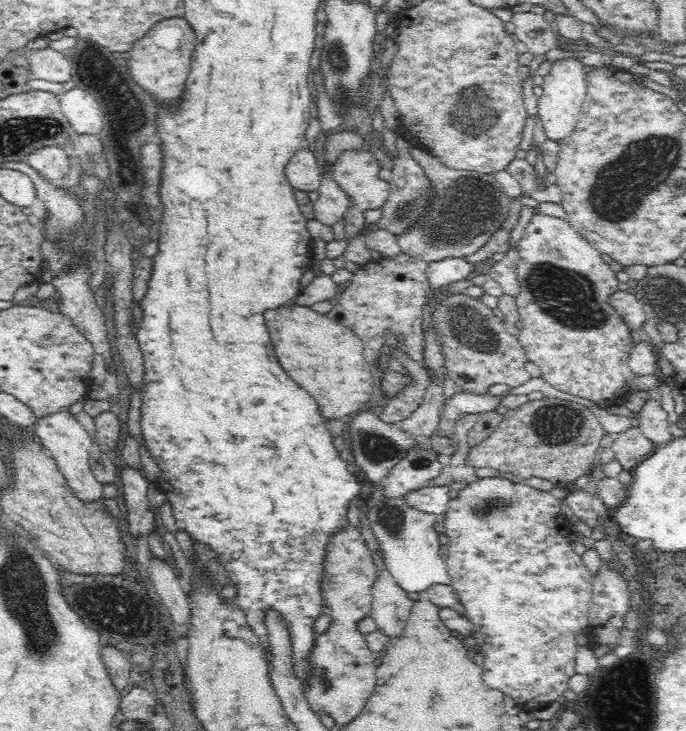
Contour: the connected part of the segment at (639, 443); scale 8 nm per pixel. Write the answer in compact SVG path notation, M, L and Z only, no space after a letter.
M630 426L624 432L615 433L611 448L616 455L615 461L630 472L637 466L638 461L649 456L654 446L655 444L643 435L639 427Z

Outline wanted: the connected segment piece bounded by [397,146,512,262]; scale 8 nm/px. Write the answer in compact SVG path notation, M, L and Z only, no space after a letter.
M420 146L413 147L411 151L433 182L435 213L427 223L412 226L403 235L397 236L401 252L426 262L442 260L446 256L461 258L476 252L507 218L512 200L492 174L470 168L450 168Z

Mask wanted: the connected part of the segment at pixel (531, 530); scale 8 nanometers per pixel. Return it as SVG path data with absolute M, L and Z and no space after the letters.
M514 477L506 478L479 478L473 483L463 485L458 493L450 499L448 508L445 512L444 526L446 528L445 535L448 536L448 544L446 545L446 560L444 564L448 569L449 584L456 591L459 611L466 616L474 626L474 638L482 650L482 680L488 688L500 690L504 696L510 696L512 700L521 707L526 706L527 709L536 710L552 703L553 701L562 700L562 695L568 690L568 680L575 672L575 656L578 650L576 636L580 636L588 624L584 624L584 608L588 608L588 570L584 566L584 562L580 560L580 556L572 550L570 546L570 538L566 536L567 525L566 519L560 513L560 504L562 500L552 495L548 491L538 490L530 487L523 481Z

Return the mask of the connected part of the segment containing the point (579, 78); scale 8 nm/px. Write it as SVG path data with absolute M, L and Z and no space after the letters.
M567 57L553 62L552 70L543 77L542 96L538 96L538 116L544 128L544 134L550 140L560 140L576 126L576 114L580 112L580 104L584 98L585 68L576 57Z

